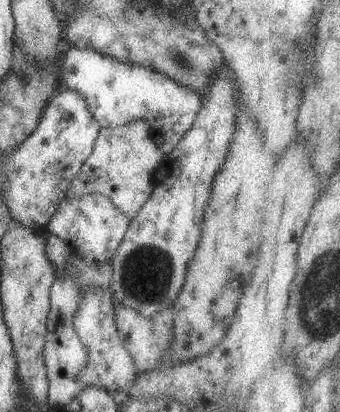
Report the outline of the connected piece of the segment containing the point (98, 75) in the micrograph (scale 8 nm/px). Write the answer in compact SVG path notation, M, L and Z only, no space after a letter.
M69 45L61 55L57 79L60 87L71 89L83 97L87 113L100 128L115 128L131 121L145 122L151 141L164 155L179 143L183 133L187 133L199 111L199 93L193 93L187 85L179 85L155 69L117 61L115 57L79 45Z

